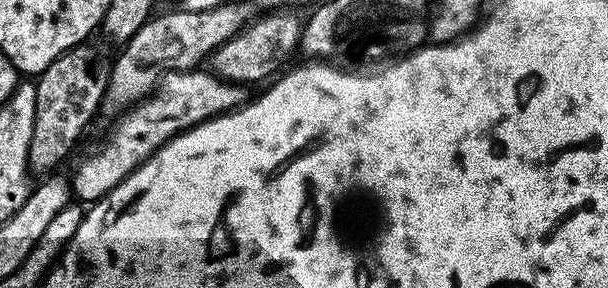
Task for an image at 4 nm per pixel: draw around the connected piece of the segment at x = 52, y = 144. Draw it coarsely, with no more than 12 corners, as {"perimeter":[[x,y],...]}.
{"perimeter":[[92,42],[35,81],[28,170],[44,178],[101,111],[109,71]]}

